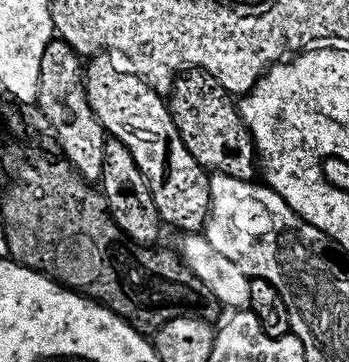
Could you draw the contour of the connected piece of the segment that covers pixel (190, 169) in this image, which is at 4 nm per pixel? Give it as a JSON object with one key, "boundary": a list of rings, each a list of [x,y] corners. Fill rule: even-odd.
{"boundary":[[[168,109],[164,117],[173,117],[168,121],[168,125],[174,125],[172,133],[177,133],[176,145],[168,145],[168,137],[164,137],[164,141],[160,141],[160,149],[152,149],[152,153],[160,153],[160,157],[156,157],[156,165],[148,165],[148,161],[144,161],[139,171],[148,184],[159,220],[163,224],[168,223],[184,230],[184,233],[197,234],[203,230],[211,208],[209,174],[203,166],[197,163],[193,153],[189,151],[187,140],[181,135],[173,112]]]}

